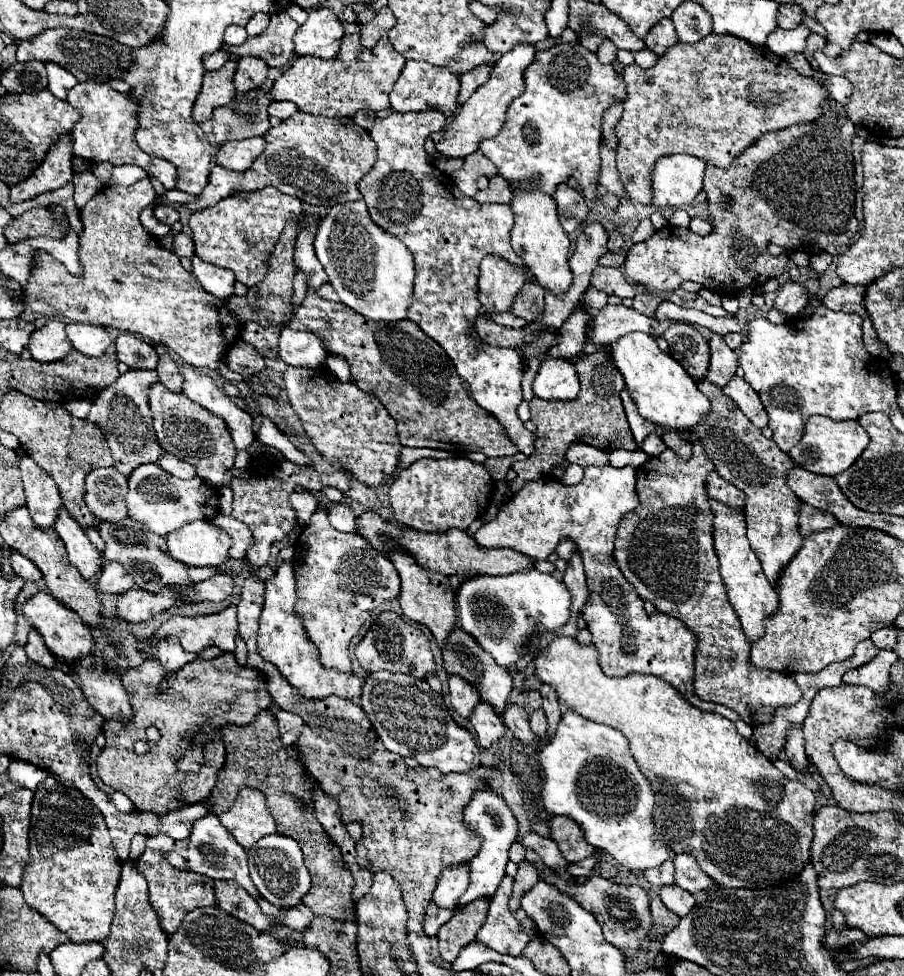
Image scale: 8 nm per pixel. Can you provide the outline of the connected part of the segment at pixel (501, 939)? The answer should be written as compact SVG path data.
M505 876L491 898L487 918L477 932L477 940L501 954L519 956L527 944L527 936L513 918L513 914L509 912L511 886L513 886L513 878Z

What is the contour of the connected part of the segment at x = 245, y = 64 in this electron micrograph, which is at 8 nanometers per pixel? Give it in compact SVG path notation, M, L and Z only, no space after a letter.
M243 56L237 62L237 72L233 76L233 84L241 92L255 90L265 82L267 70L269 68L267 68L267 64L263 64L263 60L259 60L255 56Z

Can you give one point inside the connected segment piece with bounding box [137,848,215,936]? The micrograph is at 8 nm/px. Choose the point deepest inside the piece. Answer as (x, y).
(173, 893)

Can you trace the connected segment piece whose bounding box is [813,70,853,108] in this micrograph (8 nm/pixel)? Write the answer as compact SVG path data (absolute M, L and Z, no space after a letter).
M813 70L813 78L817 80L817 84L821 84L835 98L837 104L841 104L843 108L847 106L847 98L853 90L853 84L847 78L831 76L831 74L825 74L823 70Z

